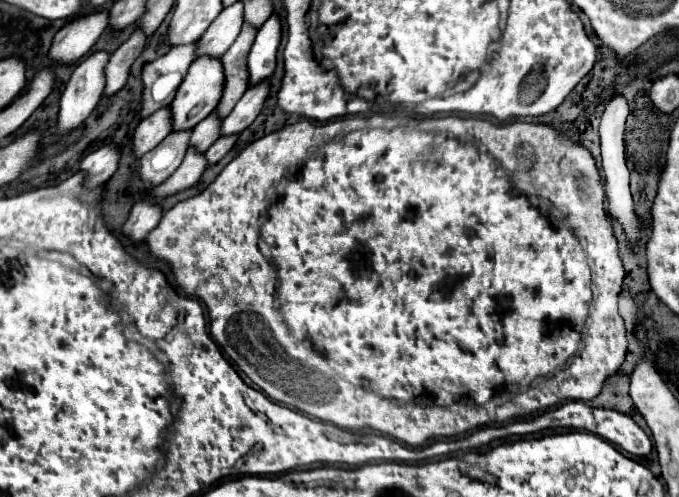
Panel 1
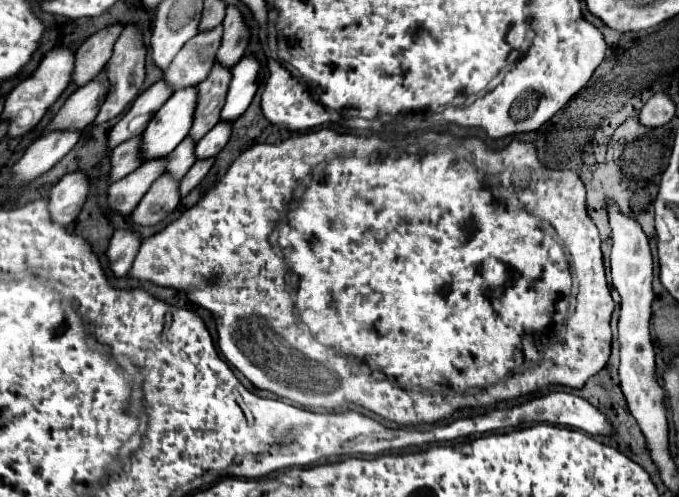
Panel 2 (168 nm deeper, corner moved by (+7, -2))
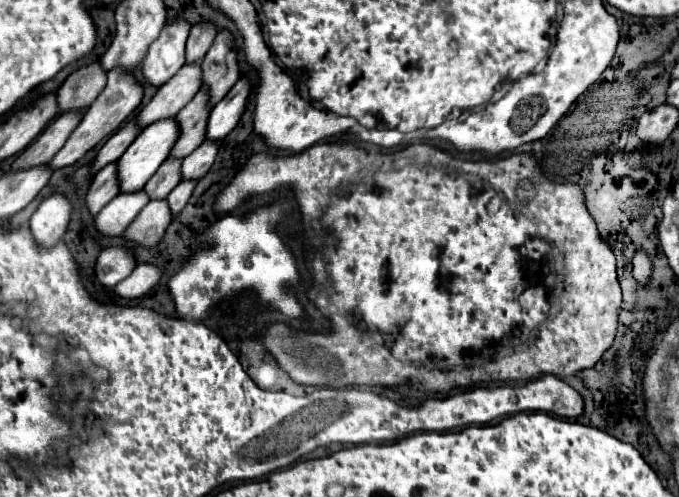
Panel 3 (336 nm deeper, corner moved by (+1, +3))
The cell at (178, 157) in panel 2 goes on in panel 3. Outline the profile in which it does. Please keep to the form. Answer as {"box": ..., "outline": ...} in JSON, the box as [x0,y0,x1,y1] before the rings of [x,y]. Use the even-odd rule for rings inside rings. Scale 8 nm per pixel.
{"box":[146,161,182,199],"outline":[[[164,161],[158,171],[150,177],[150,181],[146,183],[146,193],[150,195],[150,199],[166,199],[168,193],[180,183],[182,173],[178,173],[178,169],[182,167],[182,161]]]}

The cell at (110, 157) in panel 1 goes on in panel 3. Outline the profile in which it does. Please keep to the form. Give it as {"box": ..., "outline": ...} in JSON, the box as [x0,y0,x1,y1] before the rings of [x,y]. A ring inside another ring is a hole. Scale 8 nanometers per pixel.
{"box":[30,193,72,247],"outline":[[[54,193],[40,203],[30,217],[30,231],[42,247],[52,247],[68,229],[72,217],[72,203],[64,193]]]}

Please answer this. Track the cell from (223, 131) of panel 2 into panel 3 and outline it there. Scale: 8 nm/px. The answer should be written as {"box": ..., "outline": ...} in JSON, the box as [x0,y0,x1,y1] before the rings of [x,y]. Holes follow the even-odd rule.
{"box":[182,141,220,179],"outline":[[[204,141],[182,161],[182,179],[200,179],[212,167],[220,141]]]}

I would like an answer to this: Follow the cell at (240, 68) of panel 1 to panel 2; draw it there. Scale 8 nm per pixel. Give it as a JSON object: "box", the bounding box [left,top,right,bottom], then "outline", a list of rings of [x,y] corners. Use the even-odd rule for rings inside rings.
{"box":[188,64,232,142],"outline":[[[214,64],[208,78],[204,82],[200,82],[194,122],[192,122],[192,130],[188,134],[194,142],[198,142],[202,136],[206,136],[206,132],[210,132],[218,124],[216,114],[220,112],[220,106],[224,106],[230,78],[232,78],[230,70],[220,70],[220,66]]]}

